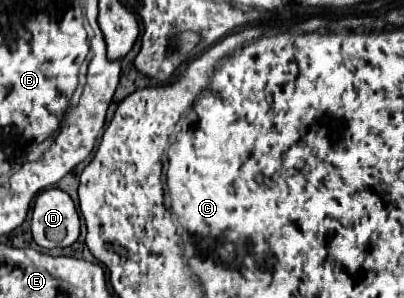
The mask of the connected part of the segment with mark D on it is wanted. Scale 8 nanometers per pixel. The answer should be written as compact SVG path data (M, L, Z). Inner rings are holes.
M59 188L39 192L33 204L31 232L41 248L67 248L79 238L79 214L71 196Z

